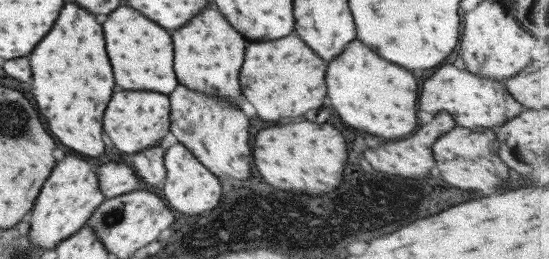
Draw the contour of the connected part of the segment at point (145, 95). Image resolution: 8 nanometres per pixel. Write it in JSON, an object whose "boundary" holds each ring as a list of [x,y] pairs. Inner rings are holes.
{"boundary":[[[118,91],[104,109],[102,129],[122,153],[138,153],[146,147],[156,147],[169,138],[168,97],[150,91]]]}

